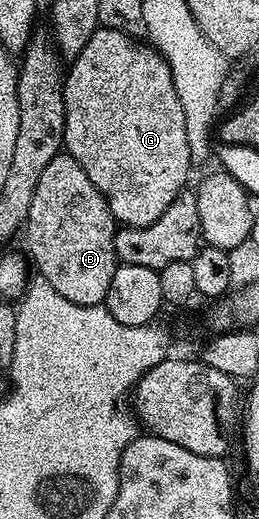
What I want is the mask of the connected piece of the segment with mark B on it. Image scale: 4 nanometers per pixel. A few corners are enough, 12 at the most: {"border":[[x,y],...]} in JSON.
{"border":[[46,165],[28,255],[66,301],[101,306],[118,224],[86,169]]}

